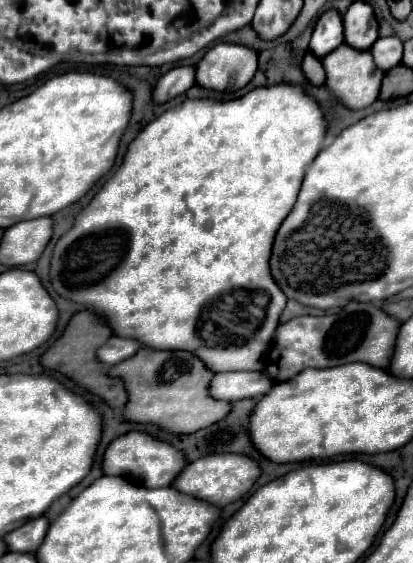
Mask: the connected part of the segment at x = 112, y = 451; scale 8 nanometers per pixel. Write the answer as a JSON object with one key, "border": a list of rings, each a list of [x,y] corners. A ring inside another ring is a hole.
{"border":[[[130,431],[126,435],[116,437],[106,447],[102,459],[104,475],[122,475],[144,487],[168,487],[174,481],[174,477],[178,477],[178,473],[184,469],[184,465],[184,455],[178,449],[140,431]]]}

